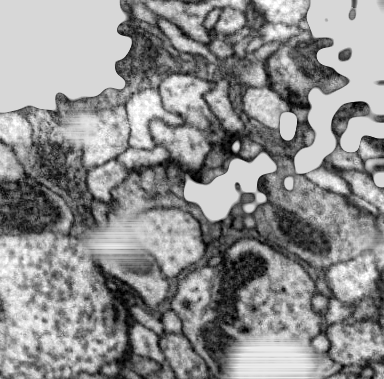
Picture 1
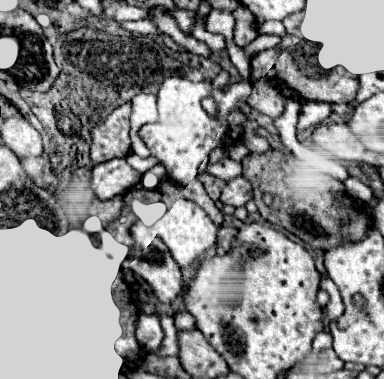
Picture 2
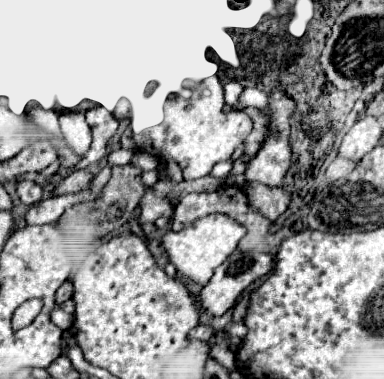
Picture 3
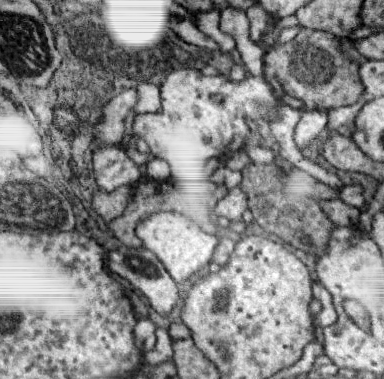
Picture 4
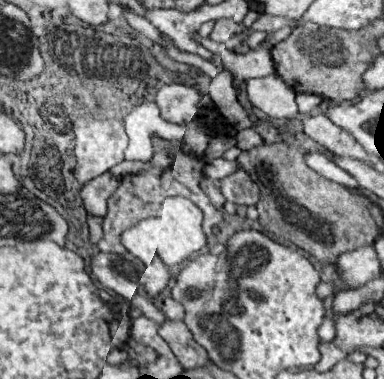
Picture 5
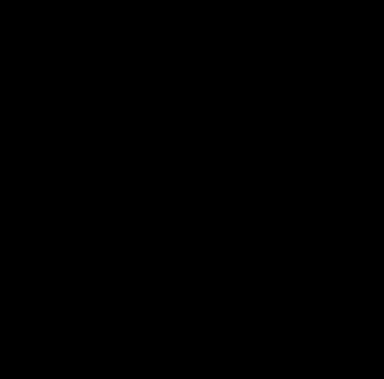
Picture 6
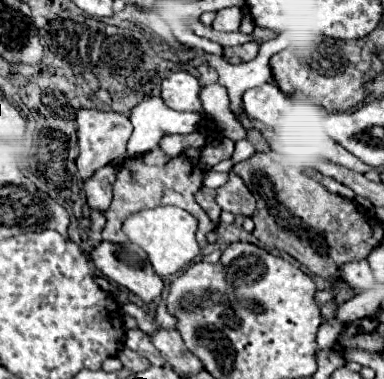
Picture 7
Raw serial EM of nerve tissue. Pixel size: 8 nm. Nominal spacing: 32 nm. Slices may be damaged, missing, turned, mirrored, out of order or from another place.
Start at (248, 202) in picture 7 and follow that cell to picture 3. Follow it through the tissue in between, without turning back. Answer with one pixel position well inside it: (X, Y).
(151, 208)

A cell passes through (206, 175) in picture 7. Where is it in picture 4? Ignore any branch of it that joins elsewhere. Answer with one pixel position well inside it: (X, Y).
(223, 176)

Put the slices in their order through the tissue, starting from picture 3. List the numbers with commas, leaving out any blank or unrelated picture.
3, 4, 2, 1, 5, 7

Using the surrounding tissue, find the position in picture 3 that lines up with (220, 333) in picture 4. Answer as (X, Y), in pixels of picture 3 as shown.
(163, 333)

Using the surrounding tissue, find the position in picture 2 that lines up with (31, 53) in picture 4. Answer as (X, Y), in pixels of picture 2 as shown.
(33, 66)

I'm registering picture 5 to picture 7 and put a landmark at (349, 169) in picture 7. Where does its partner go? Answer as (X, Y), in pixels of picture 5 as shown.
(353, 159)

